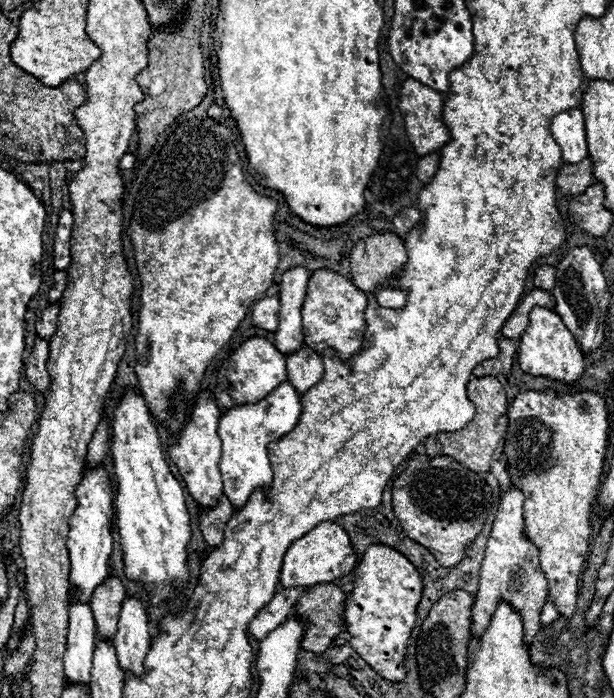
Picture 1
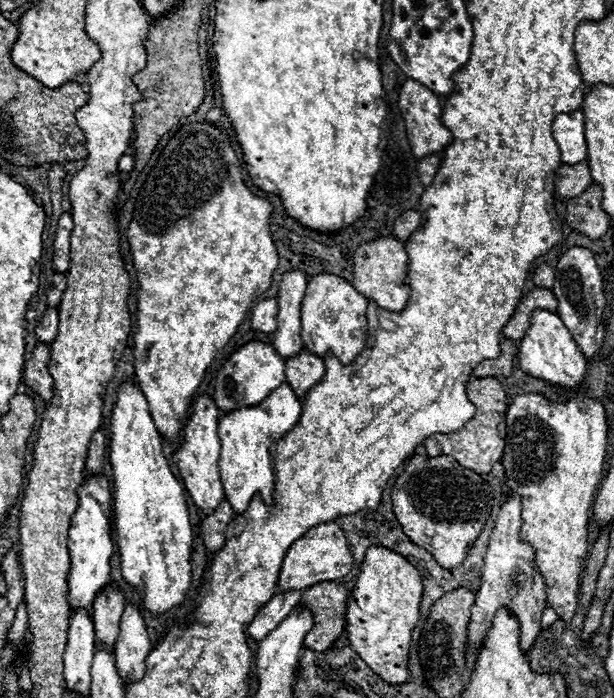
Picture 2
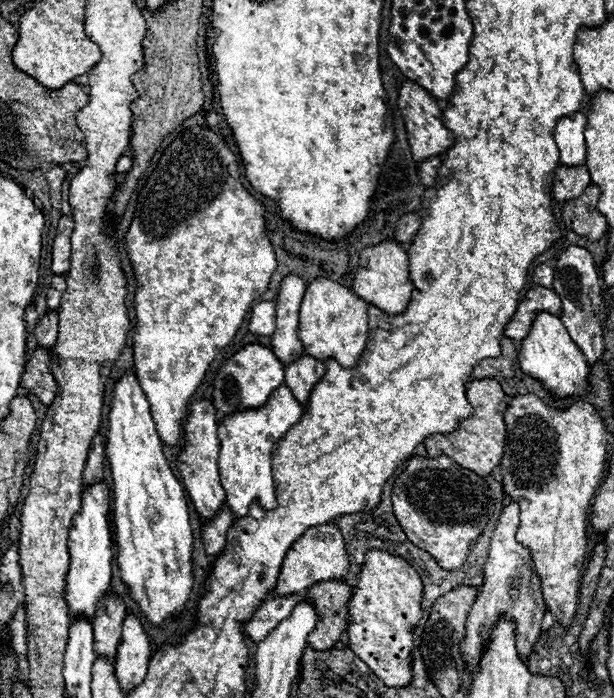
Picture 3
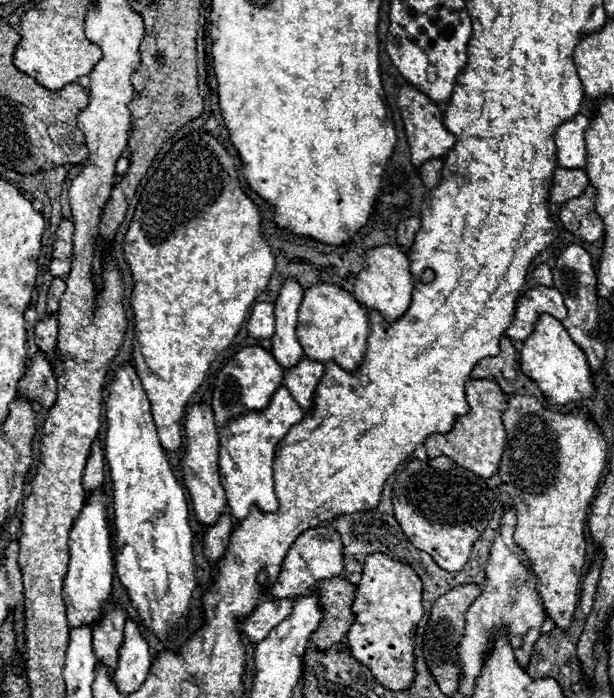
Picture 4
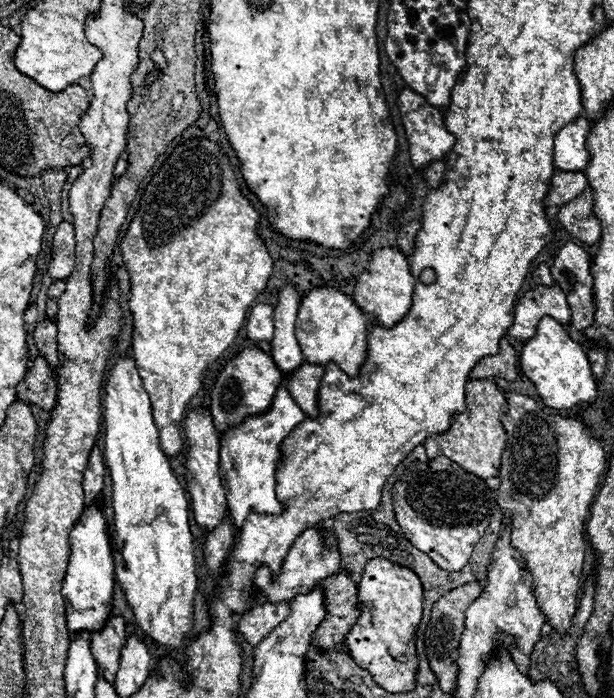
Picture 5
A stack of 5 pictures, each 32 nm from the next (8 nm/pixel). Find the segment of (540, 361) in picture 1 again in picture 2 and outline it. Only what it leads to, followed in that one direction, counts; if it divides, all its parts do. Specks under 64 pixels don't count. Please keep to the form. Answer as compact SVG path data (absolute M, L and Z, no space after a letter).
M536 308L532 312L530 328L526 330L526 334L518 346L518 364L520 364L522 372L526 372L534 378L548 380L552 384L560 384L564 390L578 388L586 374L586 356L574 342L572 334L568 332L568 328L564 326L564 322L560 320L558 314L552 314L542 308Z

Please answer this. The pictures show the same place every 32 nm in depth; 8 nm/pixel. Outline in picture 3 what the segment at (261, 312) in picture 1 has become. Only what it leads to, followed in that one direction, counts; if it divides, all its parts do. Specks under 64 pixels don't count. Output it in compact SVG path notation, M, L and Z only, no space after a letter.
M266 300L258 302L252 308L250 314L250 332L252 334L262 334L262 336L272 336L276 330L276 302Z

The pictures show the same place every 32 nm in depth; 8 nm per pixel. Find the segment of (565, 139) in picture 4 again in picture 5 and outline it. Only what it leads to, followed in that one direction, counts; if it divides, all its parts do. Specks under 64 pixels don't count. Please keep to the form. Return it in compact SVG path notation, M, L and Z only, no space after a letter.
M578 116L574 122L562 126L554 136L556 168L570 172L570 170L584 170L588 166L590 154L586 150L586 134L590 124L584 116Z

